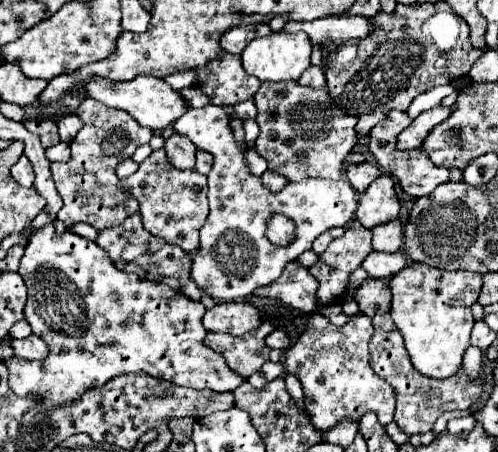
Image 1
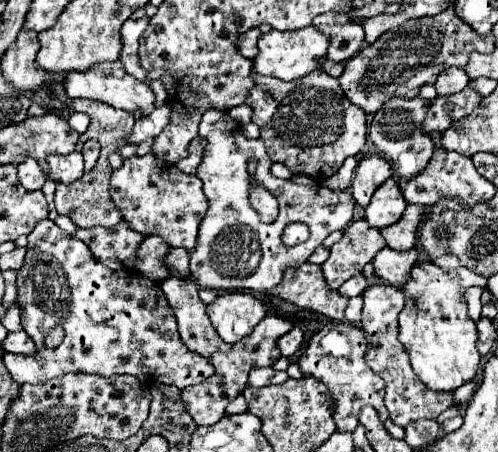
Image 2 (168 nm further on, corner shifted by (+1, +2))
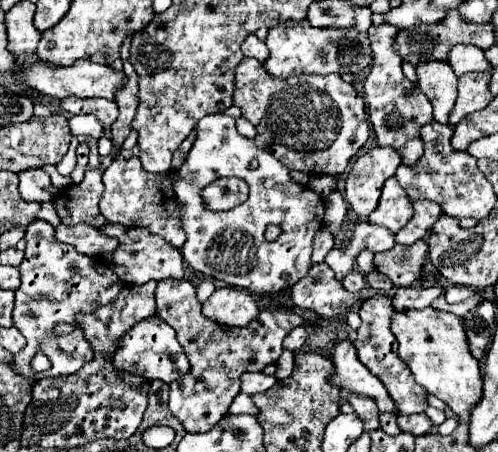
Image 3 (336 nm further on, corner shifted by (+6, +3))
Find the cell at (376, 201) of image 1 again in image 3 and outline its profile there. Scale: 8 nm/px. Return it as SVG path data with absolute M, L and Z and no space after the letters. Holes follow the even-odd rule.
M387 178L377 208L369 214L369 222L389 228L393 234L403 228L413 214L411 200L395 178Z

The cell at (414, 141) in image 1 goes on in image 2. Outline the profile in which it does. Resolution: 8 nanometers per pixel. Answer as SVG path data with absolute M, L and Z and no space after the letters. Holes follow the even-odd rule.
M466 87L456 95L436 97L424 121L424 133L446 131L454 121L470 115L472 109L478 107L478 101L482 101L482 95L472 87Z

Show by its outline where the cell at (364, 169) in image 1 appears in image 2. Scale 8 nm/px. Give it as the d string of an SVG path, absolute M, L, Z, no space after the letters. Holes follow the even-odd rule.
M372 155L372 157L364 157L354 173L352 179L352 197L360 207L368 207L370 197L374 195L374 191L392 177L392 167L390 163L380 157L380 155Z

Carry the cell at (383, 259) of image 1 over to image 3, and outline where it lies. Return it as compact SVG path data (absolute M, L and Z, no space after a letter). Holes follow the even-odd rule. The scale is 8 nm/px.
M419 240L411 246L395 244L391 250L375 256L375 268L391 278L395 286L411 286L423 268L427 258L427 244Z

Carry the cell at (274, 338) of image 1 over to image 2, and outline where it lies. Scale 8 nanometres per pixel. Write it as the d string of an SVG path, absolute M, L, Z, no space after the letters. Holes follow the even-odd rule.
M294 327L288 335L280 337L278 347L280 347L280 351L282 351L284 357L292 357L302 347L302 343L304 343L304 333L302 333L300 327Z

